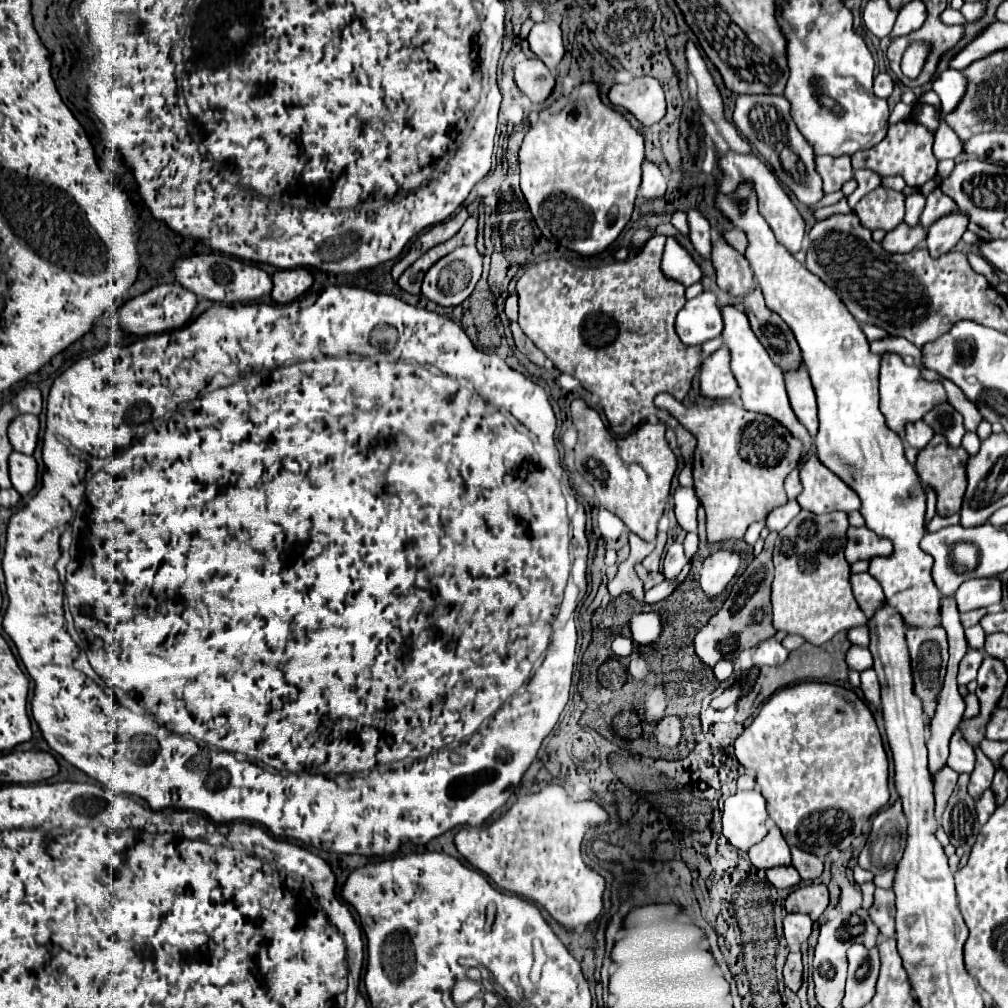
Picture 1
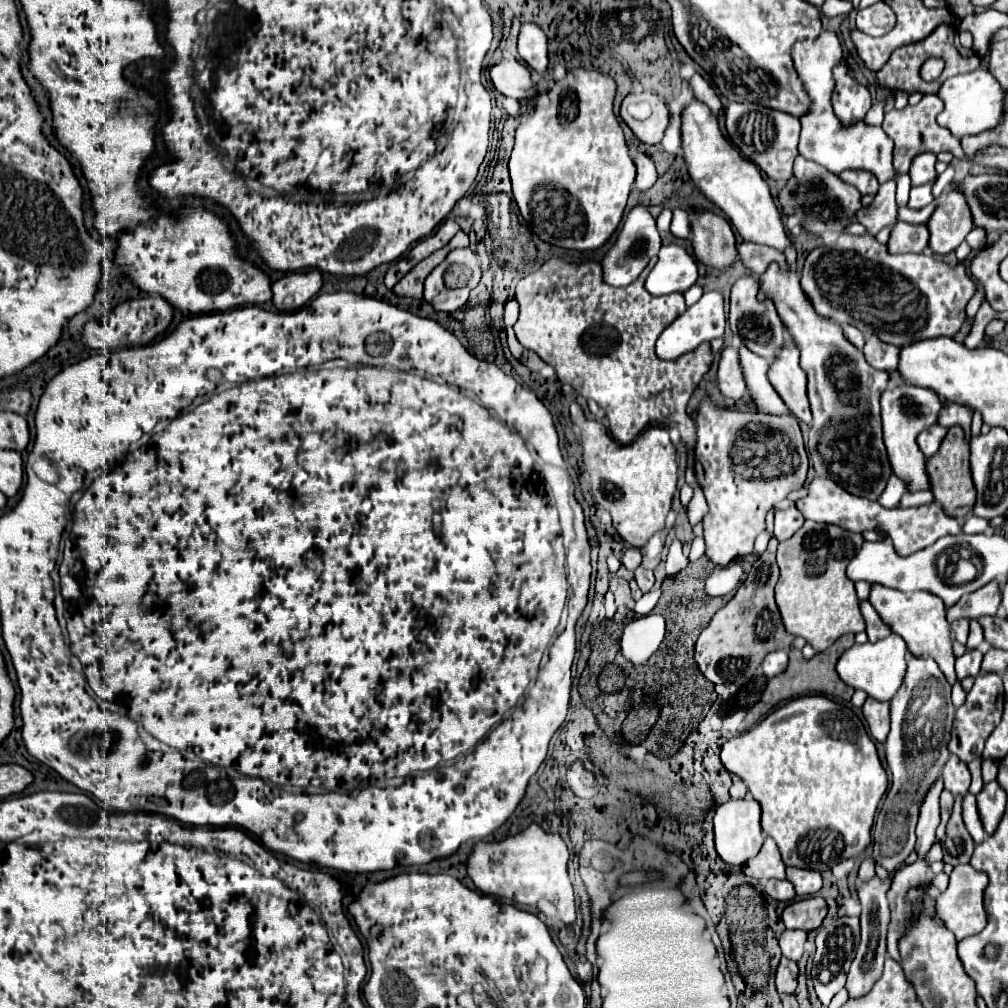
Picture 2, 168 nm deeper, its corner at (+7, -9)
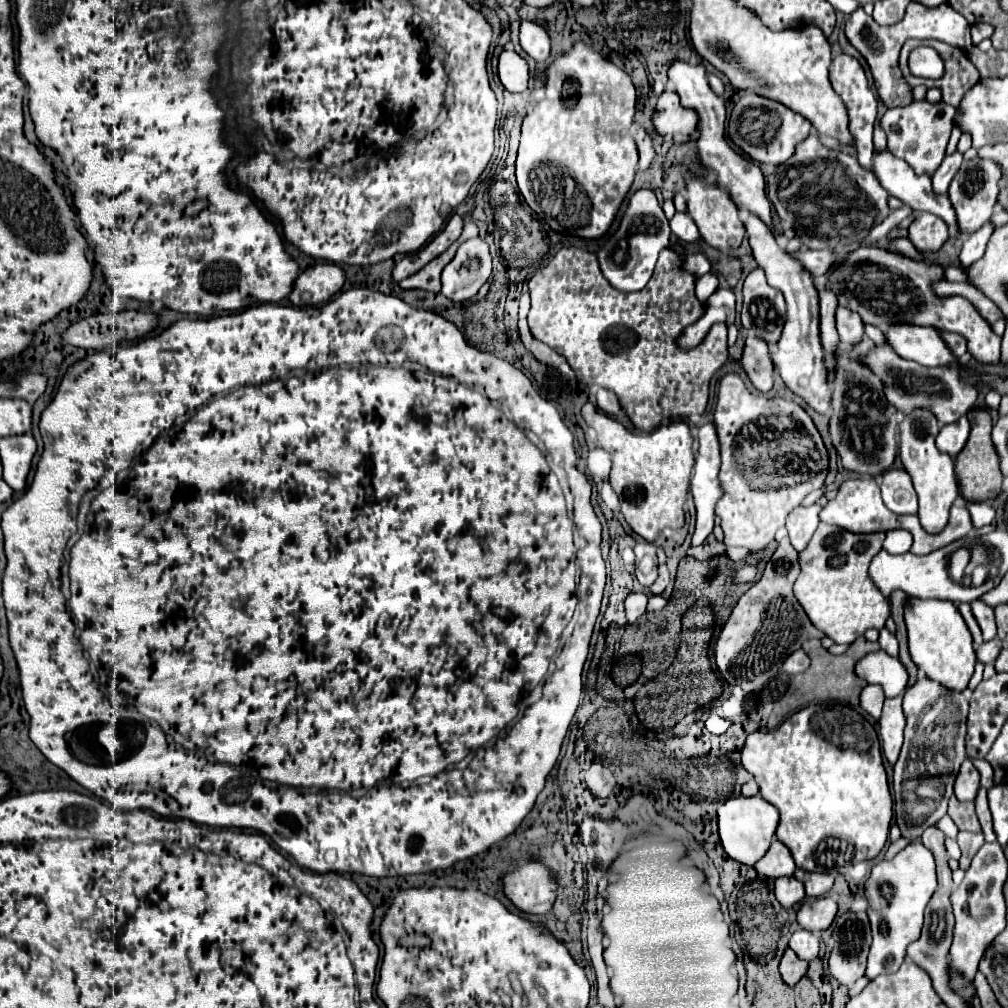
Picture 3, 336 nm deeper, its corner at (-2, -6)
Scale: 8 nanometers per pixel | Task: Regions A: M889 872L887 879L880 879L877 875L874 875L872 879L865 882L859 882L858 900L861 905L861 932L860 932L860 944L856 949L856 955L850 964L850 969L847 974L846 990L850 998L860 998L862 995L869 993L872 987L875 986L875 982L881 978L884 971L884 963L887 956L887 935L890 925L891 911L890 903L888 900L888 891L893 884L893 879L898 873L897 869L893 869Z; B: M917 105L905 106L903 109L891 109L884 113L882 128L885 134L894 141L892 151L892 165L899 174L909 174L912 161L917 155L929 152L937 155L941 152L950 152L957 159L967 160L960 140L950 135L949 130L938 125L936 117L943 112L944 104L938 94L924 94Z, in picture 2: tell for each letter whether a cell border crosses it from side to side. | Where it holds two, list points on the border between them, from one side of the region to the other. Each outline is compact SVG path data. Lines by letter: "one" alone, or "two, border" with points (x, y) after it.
A: one
B: one

